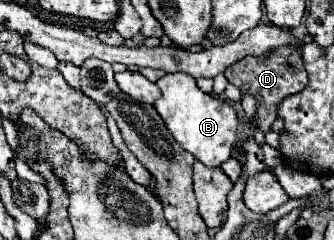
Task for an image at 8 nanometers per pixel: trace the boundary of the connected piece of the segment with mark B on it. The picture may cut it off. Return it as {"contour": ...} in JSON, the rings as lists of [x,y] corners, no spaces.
{"contour":[[[187,73],[163,75],[157,81],[157,87],[161,89],[161,97],[159,101],[155,101],[153,107],[165,121],[173,139],[195,159],[199,159],[205,167],[219,167],[223,161],[227,161],[231,157],[231,149],[237,143],[239,127],[237,111],[233,109],[233,105],[221,97],[203,93],[197,87],[195,79]]]}

